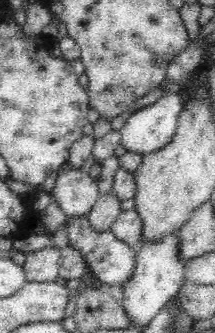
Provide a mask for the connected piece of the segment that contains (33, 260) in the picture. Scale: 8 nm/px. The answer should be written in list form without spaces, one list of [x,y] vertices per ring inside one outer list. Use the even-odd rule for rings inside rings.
[[[54,241],[51,245],[42,250],[30,251],[26,253],[26,261],[22,265],[27,281],[36,281],[44,283],[48,281],[57,281],[60,247],[61,242]]]

